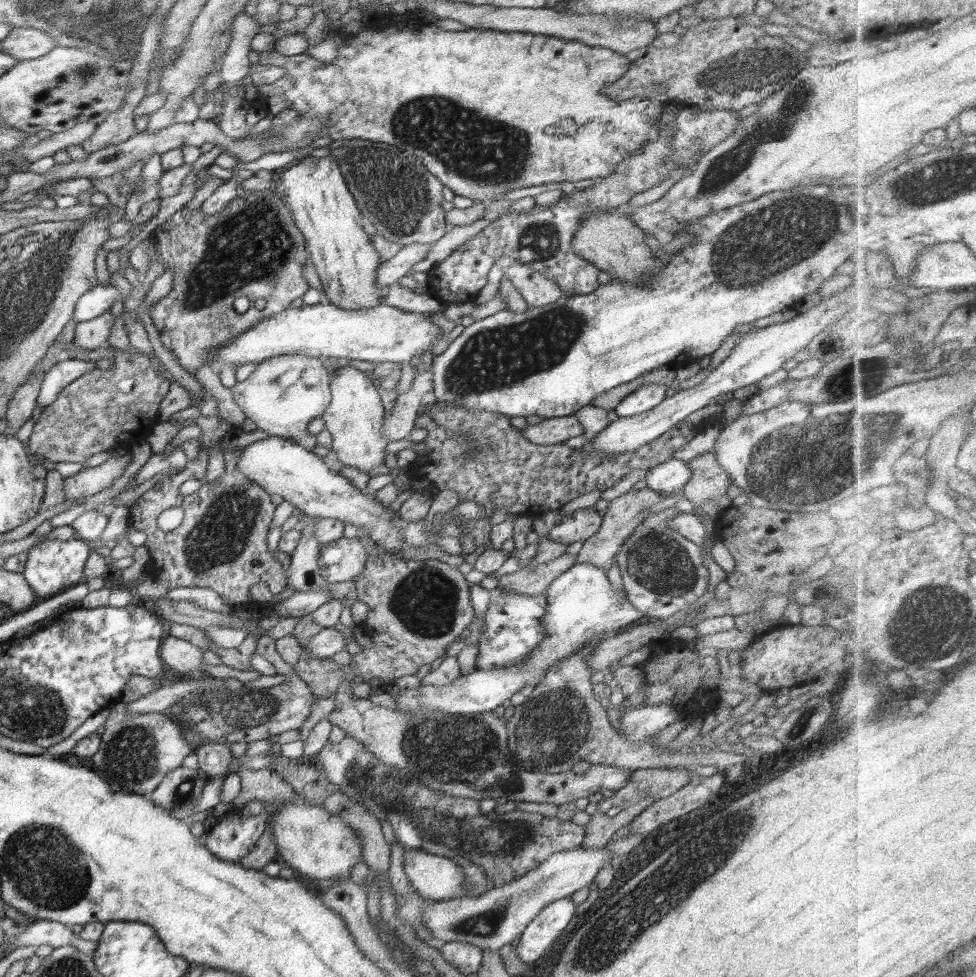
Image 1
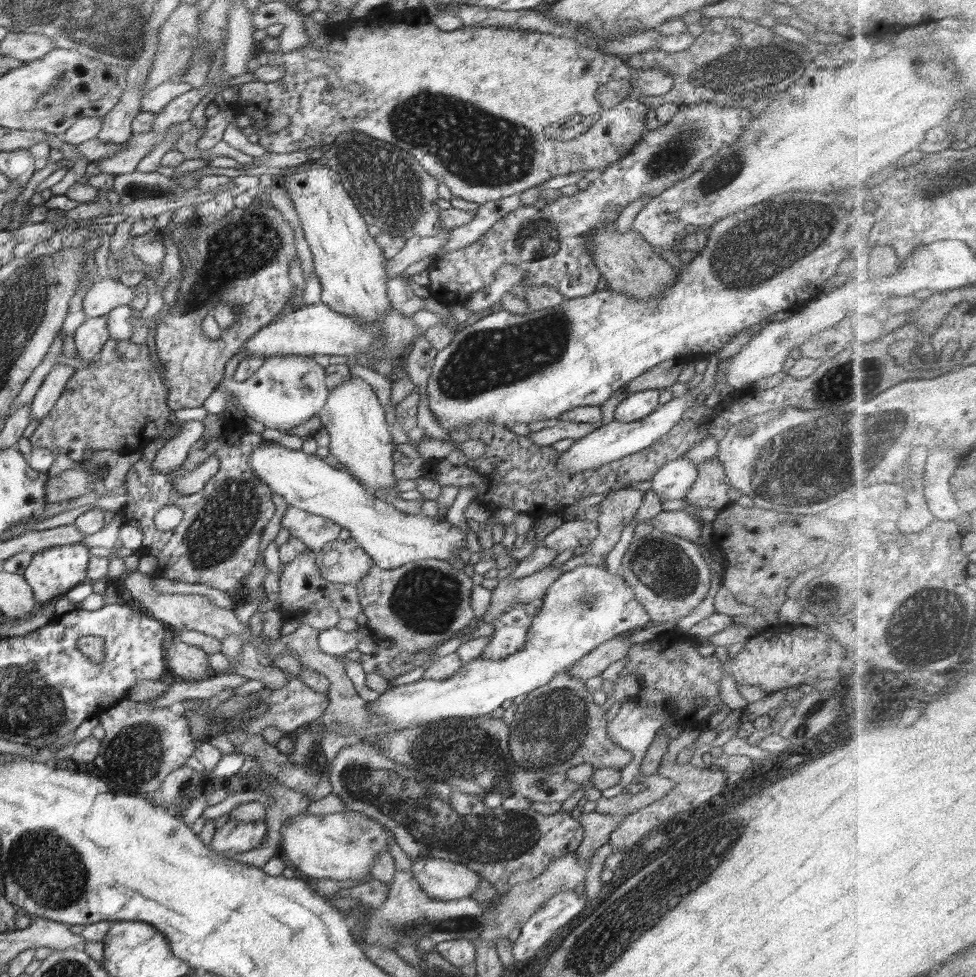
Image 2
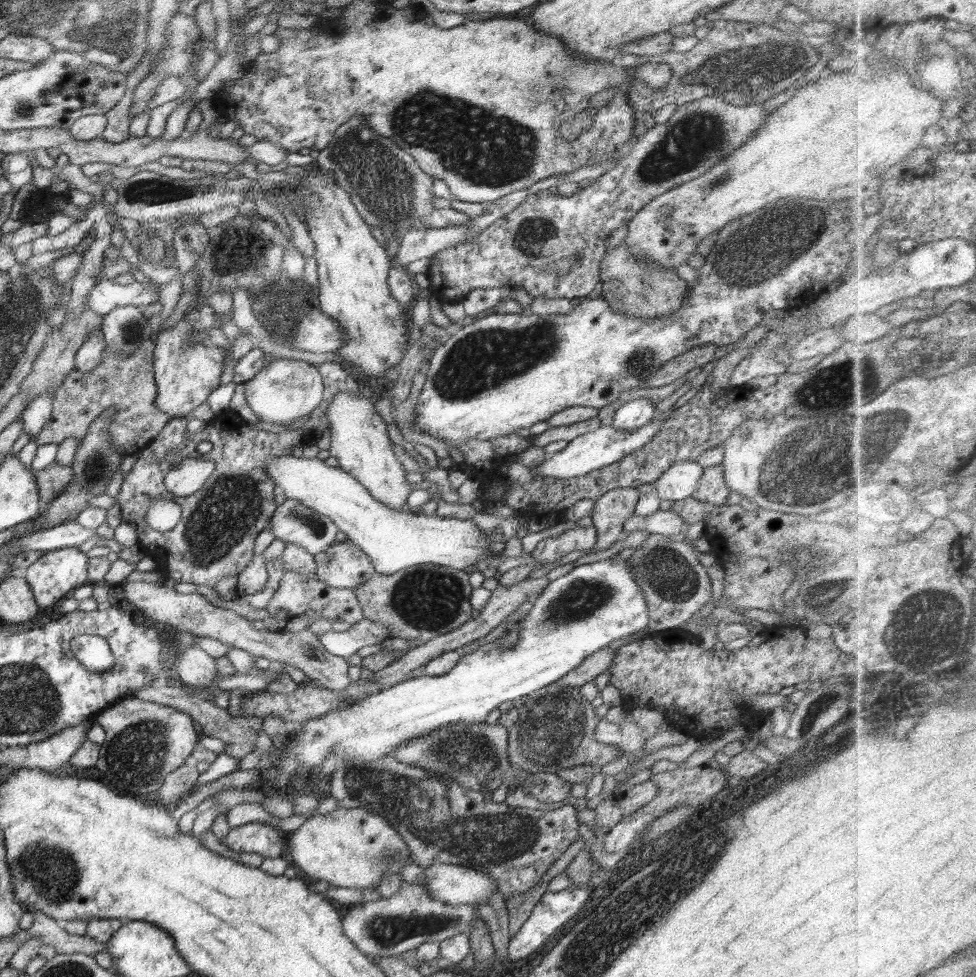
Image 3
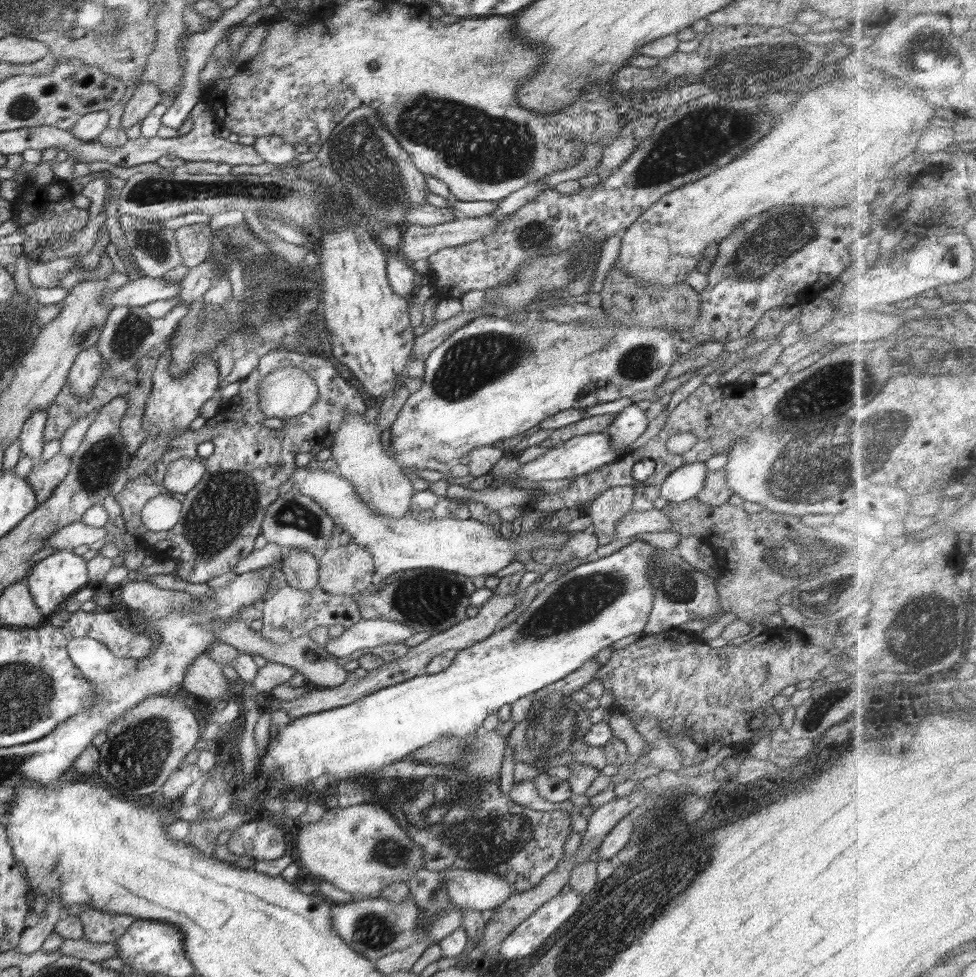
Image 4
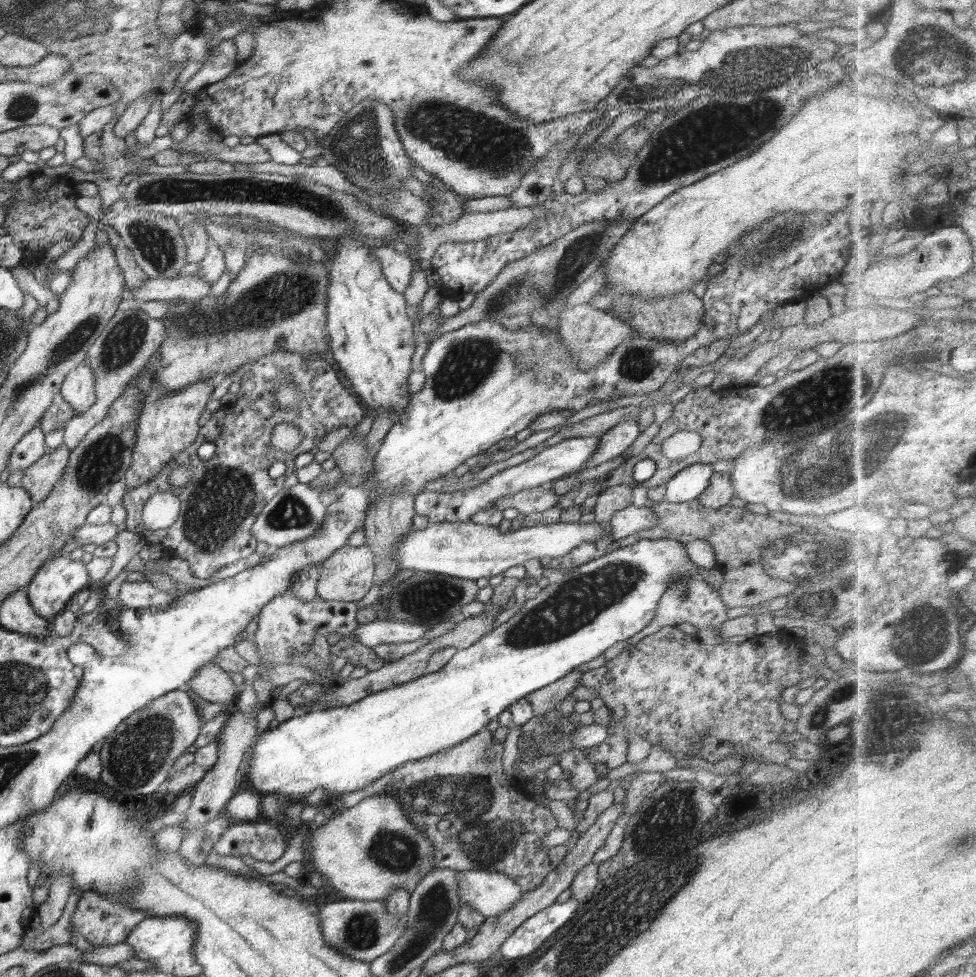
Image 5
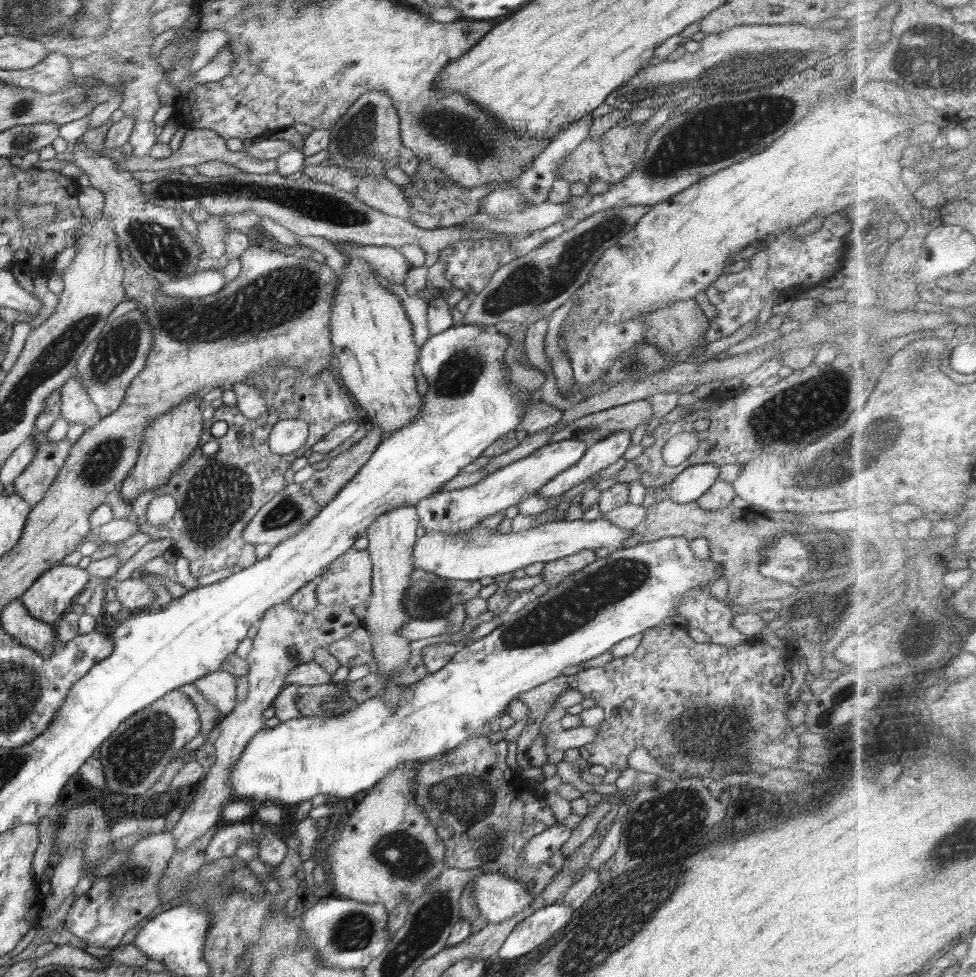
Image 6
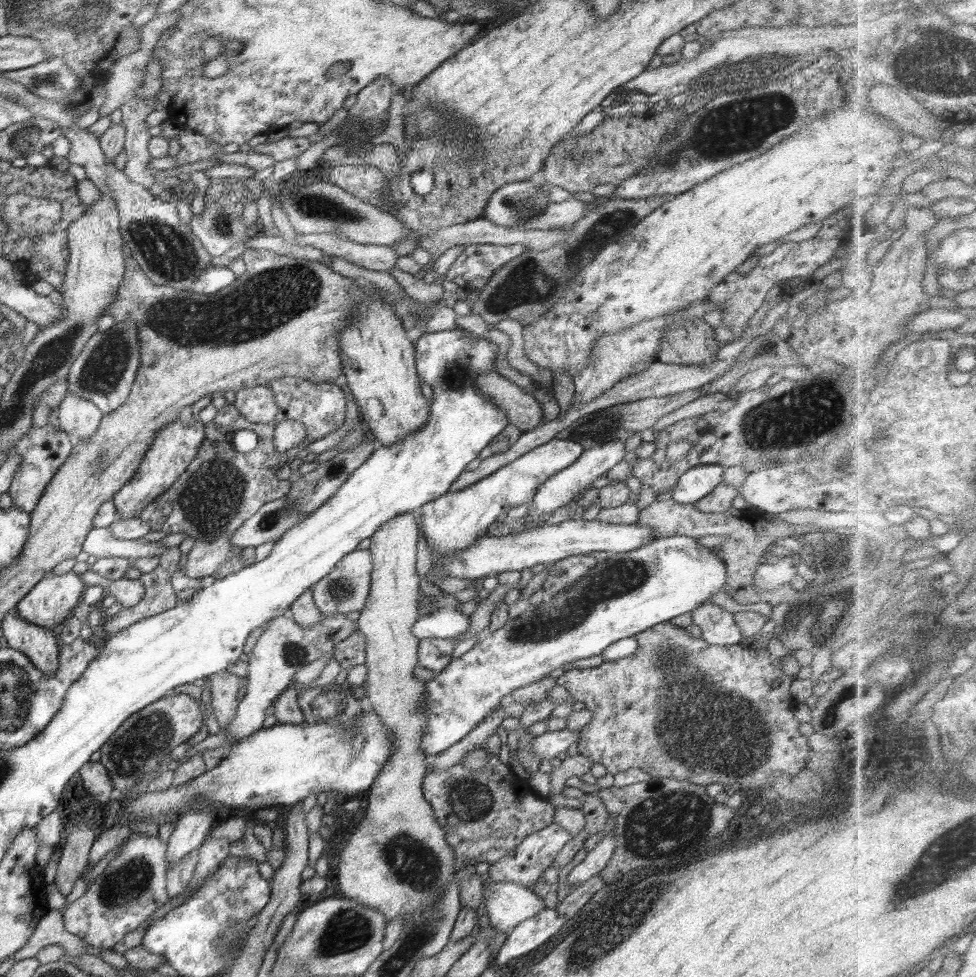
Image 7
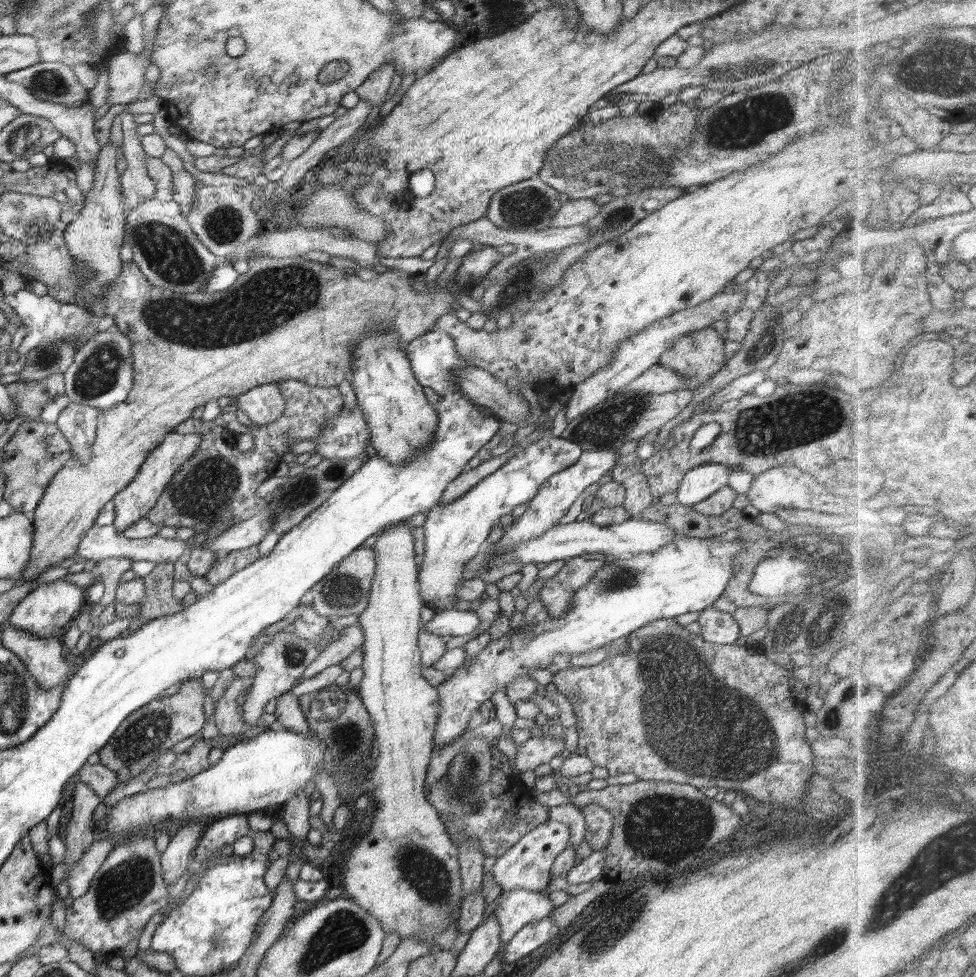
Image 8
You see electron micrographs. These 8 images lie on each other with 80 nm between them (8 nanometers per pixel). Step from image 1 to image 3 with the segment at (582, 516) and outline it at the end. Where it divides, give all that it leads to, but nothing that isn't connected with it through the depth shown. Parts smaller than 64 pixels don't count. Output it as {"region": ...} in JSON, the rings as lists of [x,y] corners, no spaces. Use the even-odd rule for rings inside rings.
{"region":[[[593,525],[585,528],[576,526],[556,538],[542,540],[530,557],[544,564],[554,563],[574,551],[592,551],[592,548],[596,547],[596,542],[597,533]]]}

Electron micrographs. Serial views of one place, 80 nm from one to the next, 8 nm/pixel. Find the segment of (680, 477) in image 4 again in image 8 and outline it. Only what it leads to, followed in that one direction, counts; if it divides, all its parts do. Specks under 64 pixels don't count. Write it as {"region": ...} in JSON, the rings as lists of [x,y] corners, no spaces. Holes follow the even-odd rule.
{"region":[[[706,463],[691,468],[681,480],[676,500],[686,507],[706,500],[728,484],[731,467],[718,463]]]}

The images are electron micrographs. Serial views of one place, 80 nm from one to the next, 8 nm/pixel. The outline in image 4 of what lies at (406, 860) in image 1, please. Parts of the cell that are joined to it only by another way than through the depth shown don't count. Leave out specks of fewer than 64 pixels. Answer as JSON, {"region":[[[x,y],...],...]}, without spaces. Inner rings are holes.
{"region":[[[443,868],[438,872],[445,880],[450,900],[460,909],[488,914],[513,895],[511,884],[499,874],[465,868]]]}

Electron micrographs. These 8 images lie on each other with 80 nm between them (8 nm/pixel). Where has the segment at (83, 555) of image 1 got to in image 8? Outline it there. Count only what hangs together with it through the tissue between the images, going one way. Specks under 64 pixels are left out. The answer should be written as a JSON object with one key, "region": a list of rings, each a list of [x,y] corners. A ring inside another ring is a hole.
{"region":[[[63,579],[37,585],[33,592],[13,610],[13,616],[10,617],[8,624],[32,633],[32,637],[36,639],[62,636],[85,606],[84,595],[84,588]]]}

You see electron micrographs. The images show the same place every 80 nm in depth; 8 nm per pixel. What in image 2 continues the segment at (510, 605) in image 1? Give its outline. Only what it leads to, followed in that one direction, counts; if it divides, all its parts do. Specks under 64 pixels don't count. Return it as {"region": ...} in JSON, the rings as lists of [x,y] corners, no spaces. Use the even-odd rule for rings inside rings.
{"region":[[[528,602],[511,606],[494,621],[494,633],[481,654],[485,659],[502,659],[522,650],[532,626],[532,619],[539,608]]]}

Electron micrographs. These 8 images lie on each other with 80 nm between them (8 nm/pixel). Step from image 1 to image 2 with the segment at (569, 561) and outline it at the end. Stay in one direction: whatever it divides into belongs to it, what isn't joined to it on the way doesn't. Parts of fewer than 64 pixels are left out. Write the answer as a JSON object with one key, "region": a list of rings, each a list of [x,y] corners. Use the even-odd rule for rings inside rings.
{"region":[[[562,565],[546,567],[530,576],[526,576],[520,579],[504,578],[500,580],[496,588],[491,590],[491,603],[488,610],[484,613],[484,622],[494,625],[494,621],[499,616],[502,616],[503,612],[506,612],[511,606],[520,604],[521,602],[532,602],[535,598],[543,598],[550,585],[554,583],[562,574]]]}

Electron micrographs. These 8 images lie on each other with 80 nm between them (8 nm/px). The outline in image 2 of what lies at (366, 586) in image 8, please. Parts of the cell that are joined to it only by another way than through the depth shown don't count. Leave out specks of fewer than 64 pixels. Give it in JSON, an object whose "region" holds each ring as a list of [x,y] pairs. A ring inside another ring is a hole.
{"region":[[[334,540],[317,553],[316,567],[330,583],[356,584],[370,571],[371,559],[358,542]]]}

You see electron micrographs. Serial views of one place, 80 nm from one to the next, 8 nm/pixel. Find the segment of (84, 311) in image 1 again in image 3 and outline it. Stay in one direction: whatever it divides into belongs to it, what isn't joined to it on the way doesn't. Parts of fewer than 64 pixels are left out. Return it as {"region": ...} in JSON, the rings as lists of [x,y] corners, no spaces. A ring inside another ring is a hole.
{"region":[[[113,279],[98,281],[87,297],[87,304],[94,312],[104,316],[121,307],[149,305],[158,299],[160,285],[134,281],[127,285],[116,284]]]}

